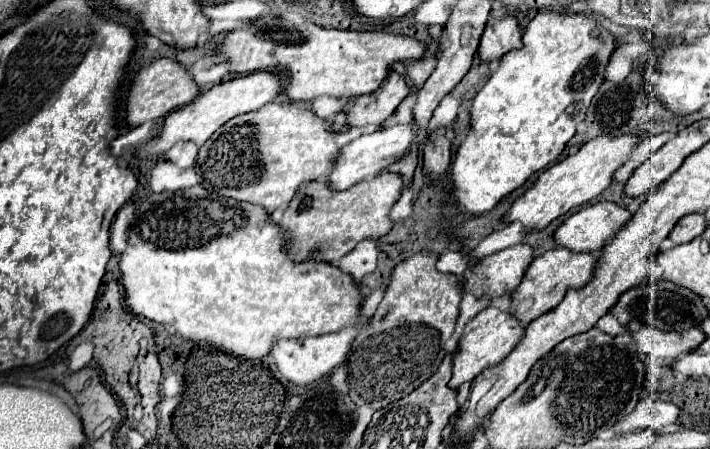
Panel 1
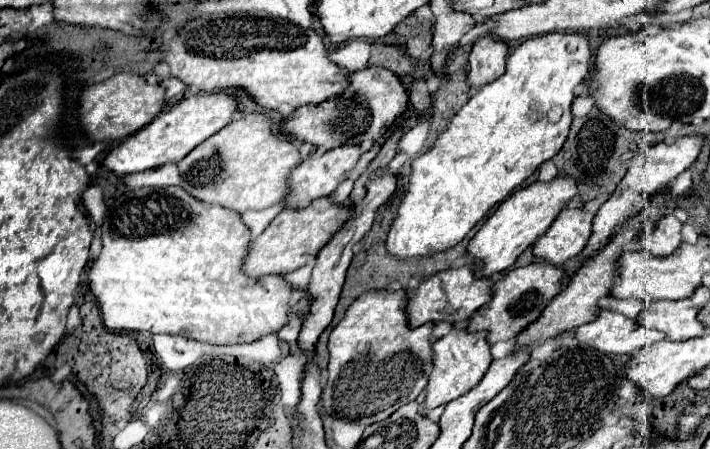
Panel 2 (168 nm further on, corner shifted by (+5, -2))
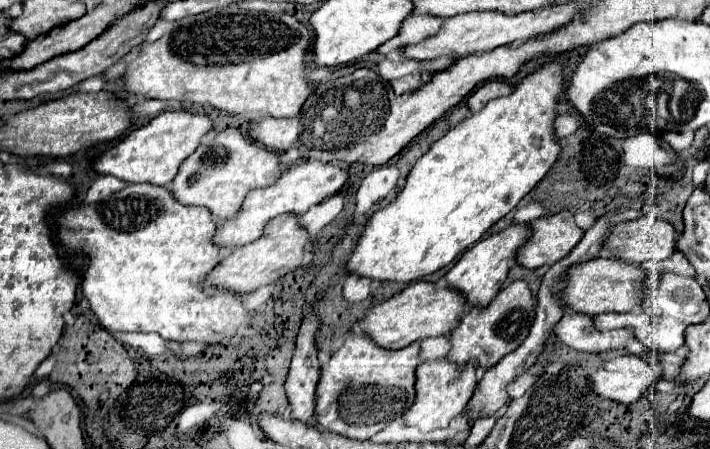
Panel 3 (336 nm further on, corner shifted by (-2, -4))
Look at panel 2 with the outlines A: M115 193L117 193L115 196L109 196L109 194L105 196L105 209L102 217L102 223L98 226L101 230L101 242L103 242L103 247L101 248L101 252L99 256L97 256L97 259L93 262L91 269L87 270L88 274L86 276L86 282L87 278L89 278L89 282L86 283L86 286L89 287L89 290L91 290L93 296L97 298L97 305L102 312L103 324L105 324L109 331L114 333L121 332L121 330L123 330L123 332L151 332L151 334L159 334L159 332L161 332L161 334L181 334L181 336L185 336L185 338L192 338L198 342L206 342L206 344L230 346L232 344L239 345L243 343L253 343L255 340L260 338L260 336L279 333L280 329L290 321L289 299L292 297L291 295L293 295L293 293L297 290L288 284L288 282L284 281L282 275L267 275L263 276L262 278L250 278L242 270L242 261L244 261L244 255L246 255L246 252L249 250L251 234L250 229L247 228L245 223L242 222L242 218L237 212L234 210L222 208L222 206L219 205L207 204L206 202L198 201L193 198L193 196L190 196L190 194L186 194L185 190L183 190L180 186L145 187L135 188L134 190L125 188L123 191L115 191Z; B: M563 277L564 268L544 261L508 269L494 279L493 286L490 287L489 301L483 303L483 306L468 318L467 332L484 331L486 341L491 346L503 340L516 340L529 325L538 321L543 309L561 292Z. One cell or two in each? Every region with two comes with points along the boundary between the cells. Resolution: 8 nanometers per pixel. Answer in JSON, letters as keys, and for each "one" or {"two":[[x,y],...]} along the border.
{"A":"one","B":"one"}

